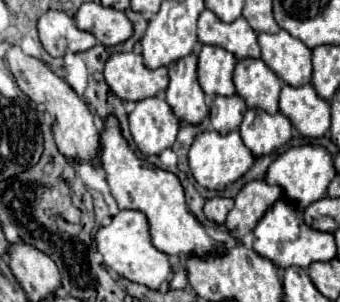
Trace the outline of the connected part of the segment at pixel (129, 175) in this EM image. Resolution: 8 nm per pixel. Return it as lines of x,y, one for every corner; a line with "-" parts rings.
109,116
105,120
105,132
101,134
99,162
101,162
103,170
107,172
107,184
111,188
113,198
117,200
119,208
121,210
139,210
147,216
151,240
157,250
161,250
169,256
205,258
205,256
215,254
217,248
223,248
223,244
213,240
189,212
179,178
161,168
145,166
145,162
133,154
127,140
121,136
119,122
113,116

